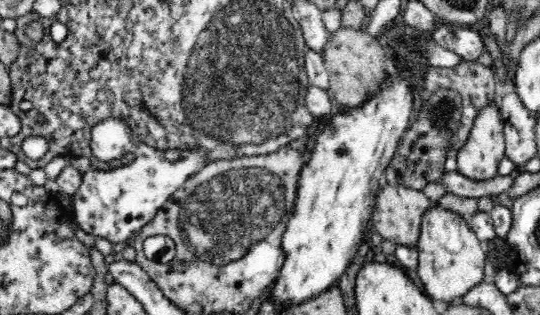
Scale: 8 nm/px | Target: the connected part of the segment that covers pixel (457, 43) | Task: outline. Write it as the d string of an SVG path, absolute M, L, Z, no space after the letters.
M440 22L432 36L441 47L459 54L461 61L477 61L485 51L483 33L458 23Z

